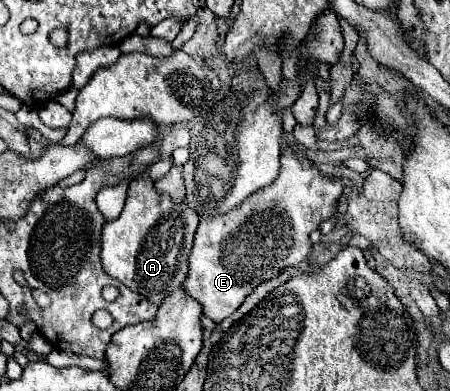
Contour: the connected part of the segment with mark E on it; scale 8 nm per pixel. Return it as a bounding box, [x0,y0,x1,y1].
[183,149,343,323]

